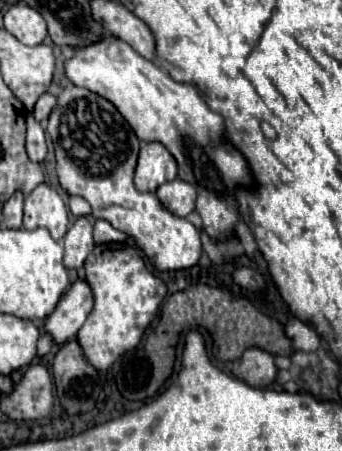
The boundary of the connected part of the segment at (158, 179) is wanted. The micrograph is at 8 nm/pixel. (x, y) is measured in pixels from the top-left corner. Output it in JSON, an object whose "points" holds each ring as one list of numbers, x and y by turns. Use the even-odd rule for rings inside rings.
{"points":[[143,142,135,168,135,186,141,192,155,192,161,184,177,178,177,162,161,142]]}

